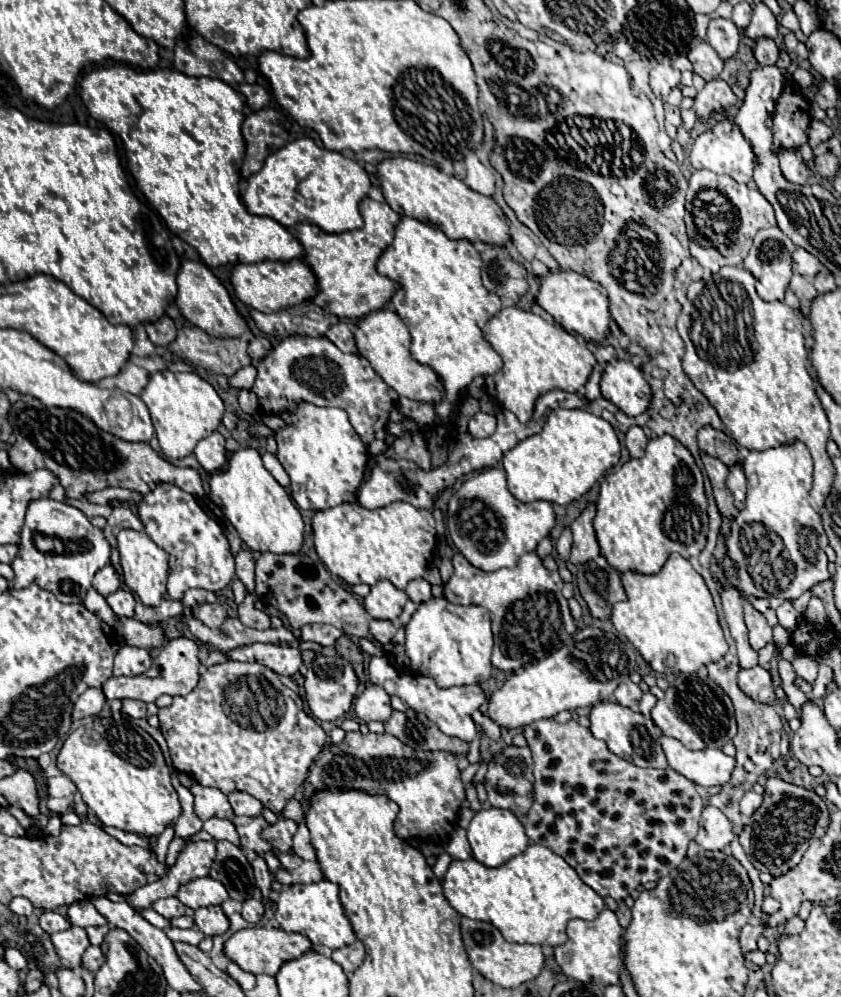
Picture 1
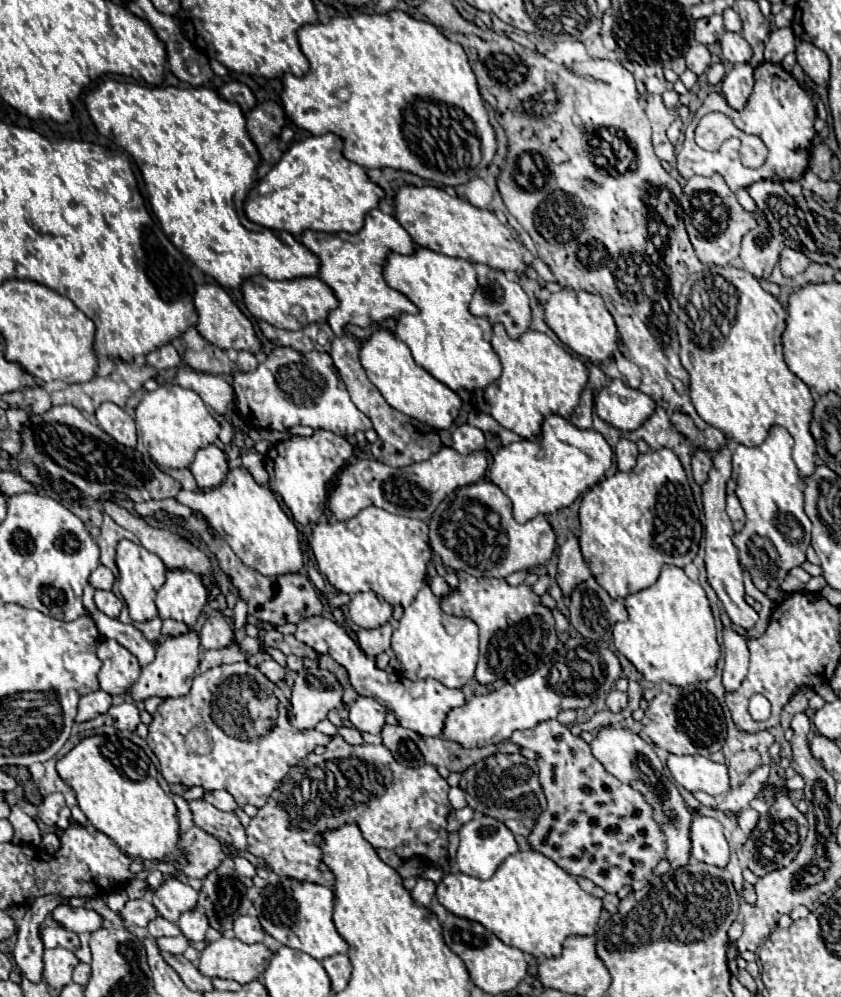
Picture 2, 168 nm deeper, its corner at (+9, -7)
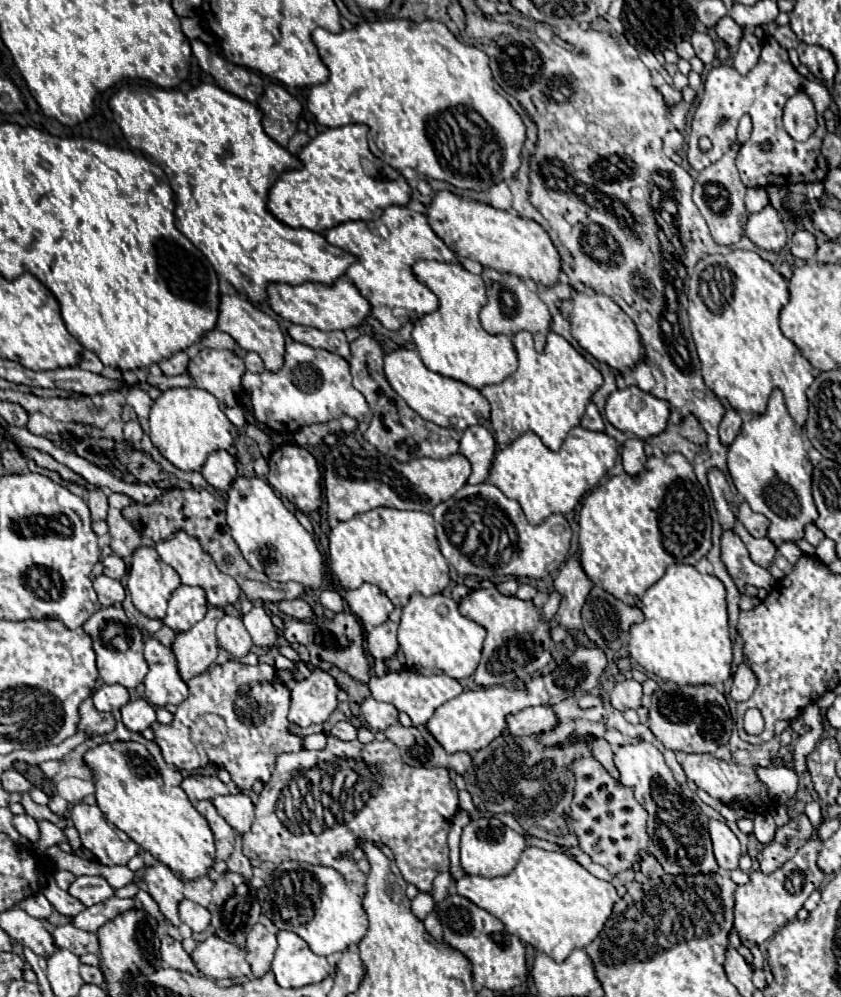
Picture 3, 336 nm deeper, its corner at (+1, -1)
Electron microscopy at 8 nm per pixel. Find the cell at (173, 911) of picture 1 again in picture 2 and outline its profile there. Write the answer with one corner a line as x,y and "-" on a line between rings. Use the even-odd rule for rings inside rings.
131,899
127,901
125,909
121,911
125,925
137,925
137,927
147,927
149,921
157,917
157,909
149,899

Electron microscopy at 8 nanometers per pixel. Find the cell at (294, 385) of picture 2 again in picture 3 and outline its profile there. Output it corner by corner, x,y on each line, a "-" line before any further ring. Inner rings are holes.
297,341
287,345
285,365
277,373
247,371
243,375
243,389
251,397
255,419
273,431
295,433
305,425
331,421
341,415
369,423
373,415
365,397
351,385
349,363
343,357

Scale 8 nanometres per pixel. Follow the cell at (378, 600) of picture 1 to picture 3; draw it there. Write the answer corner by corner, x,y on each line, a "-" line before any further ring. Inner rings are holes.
361,585
359,589
347,591
345,601
353,615
357,615
363,627
377,627
387,621
393,611
393,603
385,597
385,593
375,585

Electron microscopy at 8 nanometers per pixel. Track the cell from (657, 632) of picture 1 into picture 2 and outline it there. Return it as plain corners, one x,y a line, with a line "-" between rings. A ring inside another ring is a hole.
665,565
661,569
657,583
625,597
625,607
629,611
629,621
613,625
613,643
615,643
617,651
623,653
647,681
651,681
651,683
667,681
671,685
683,687
689,683
707,681
715,675
715,665
721,655
721,649
715,639
713,613
711,613
711,607
709,607
703,587
699,583
691,581
683,573
683,569

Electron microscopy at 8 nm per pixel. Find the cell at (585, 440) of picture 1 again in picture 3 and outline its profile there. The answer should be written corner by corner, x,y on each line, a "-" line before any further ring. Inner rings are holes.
573,427
561,447
553,453
535,433
525,433
495,455
489,471
489,483
503,491
505,497
515,499
531,525
539,525
553,513
569,513
589,493
601,477
615,465
617,445
605,433

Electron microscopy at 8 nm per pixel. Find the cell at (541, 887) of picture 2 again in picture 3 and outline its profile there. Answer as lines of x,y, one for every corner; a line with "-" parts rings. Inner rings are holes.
527,847
513,873
509,873
507,877
487,879
479,875
463,875
455,883
455,889
459,895
473,901
477,907
501,919
511,935
519,937
523,943
533,945
537,951
549,955
557,963
565,961
573,949
585,949
601,933
605,921
611,917
615,901
619,899
613,883
593,877
585,867
581,867
577,861
563,853
551,853
537,847

